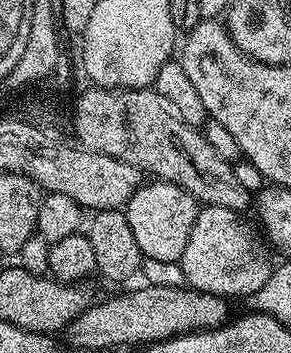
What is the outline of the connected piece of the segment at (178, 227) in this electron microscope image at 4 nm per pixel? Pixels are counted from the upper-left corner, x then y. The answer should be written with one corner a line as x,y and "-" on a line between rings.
145,182
129,199
123,211
127,222
131,222
131,231
135,234
135,242
139,242
142,257
146,261
158,260
161,264
176,265
184,254
184,247
195,226
199,205
197,199
179,186

